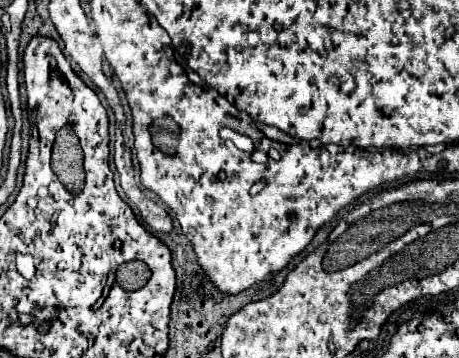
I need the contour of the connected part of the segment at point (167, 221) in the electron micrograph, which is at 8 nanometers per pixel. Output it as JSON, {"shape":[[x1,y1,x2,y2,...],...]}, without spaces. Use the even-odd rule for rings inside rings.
{"shape":[[121,172,121,186,123,186,127,198,139,208,141,220,147,226,151,226,153,230,161,230,161,232,171,232,173,230,173,216,169,214,170,208,155,192,145,188,141,182,139,182,139,188,137,188,133,172],[147,195,157,195,157,202,147,198]]}

